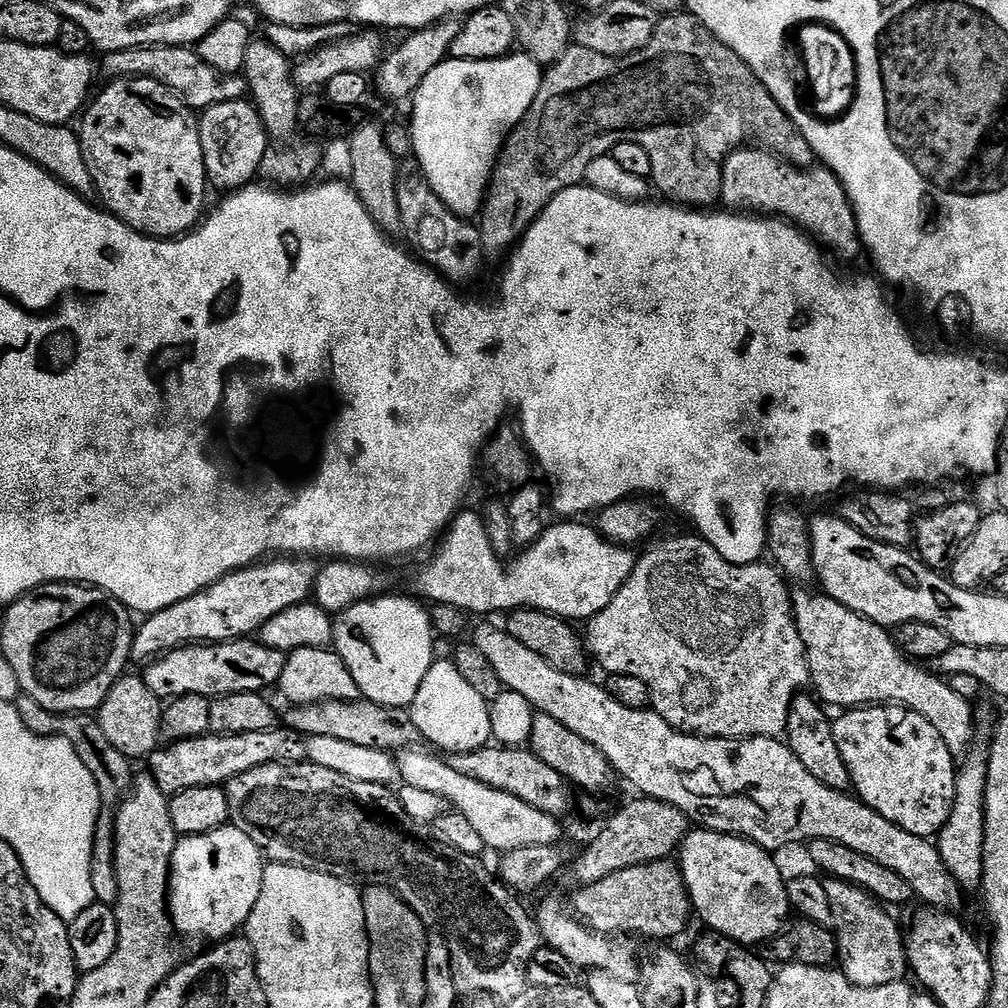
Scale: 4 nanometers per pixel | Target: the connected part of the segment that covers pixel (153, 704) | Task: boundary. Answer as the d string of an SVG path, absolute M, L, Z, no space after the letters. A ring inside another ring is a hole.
M125 674L117 680L116 685L106 694L98 709L98 719L102 734L114 750L129 758L147 758L156 751L161 743L160 714L162 700L157 693L150 690L150 686L139 675Z

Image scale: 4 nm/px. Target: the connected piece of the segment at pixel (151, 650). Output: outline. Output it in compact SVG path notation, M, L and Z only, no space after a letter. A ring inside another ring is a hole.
M268 558L226 574L198 594L174 602L174 606L166 606L166 610L151 613L145 619L148 621L135 629L132 660L152 662L161 654L175 652L193 642L222 644L255 637L274 614L282 614L282 610L290 610L290 606L309 603L317 571L317 561L312 558Z

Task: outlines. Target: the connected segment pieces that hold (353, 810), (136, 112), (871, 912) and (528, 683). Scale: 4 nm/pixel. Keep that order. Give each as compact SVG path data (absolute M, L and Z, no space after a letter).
M301 762L254 766L254 770L246 770L246 774L228 781L226 791L231 827L242 830L264 853L265 861L328 872L350 884L391 888L399 894L416 911L425 928L446 938L457 993L472 992L468 994L483 994L507 1002L529 987L528 967L542 944L533 913L531 916L516 901L519 899L484 869L483 859L446 846L431 831L413 822L391 787L358 782L334 774L326 766Z
M116 78L111 81L109 88L104 88L100 93L95 93L94 99L83 109L82 115L79 117L78 135L80 137L80 145L82 146L82 154L86 158L86 166L90 166L90 174L95 191L100 192L100 196L104 199L103 207L112 215L117 216L123 224L128 224L135 232L141 232L143 236L153 238L179 238L192 231L199 225L202 217L205 215L204 195L210 192L208 175L206 174L206 166L204 165L204 155L202 154L202 138L200 137L200 121L197 113L193 109L188 108L181 102L177 96L170 91L164 84L159 84L157 80L149 80L147 78Z
M824 880L830 897L831 929L836 933L836 955L839 971L854 986L873 988L898 982L909 975L906 936L892 921L891 911L885 910L876 897L844 880Z
M484 622L480 629L477 630L474 636L474 642L478 646L478 650L482 650L482 654L490 661L490 666L494 666L494 671L498 674L498 678L504 683L507 691L514 694L522 694L522 698L526 698L526 702L530 702L530 706L539 715L549 716L562 722L562 726L566 726L568 730L574 734L578 734L578 738L582 738L586 742L590 742L590 746L598 746L598 750L602 750L602 754L610 762L613 773L617 777L620 776L624 780L629 780L634 787L637 788L641 797L649 800L661 800L667 804L672 804L678 810L682 810L682 814L687 816L693 825L699 826L701 829L710 832L724 832L728 836L742 836L745 840L751 840L760 848L769 850L777 850L776 848L788 848L791 844L803 845L805 842L813 840L833 840L842 846L850 846L850 850L858 850L858 854L862 854L866 858L870 858L874 862L878 862L878 866L886 866L886 870L894 870L894 874L898 874L901 878L906 878L906 882L910 882L912 887L912 895L917 901L925 900L925 905L941 910L951 909L951 904L956 904L962 895L962 889L956 883L955 878L950 874L950 870L946 870L946 866L940 857L940 849L931 839L919 836L918 834L910 834L910 830L906 830L902 826L898 826L894 822L890 822L886 818L882 818L882 814L878 814L870 805L865 804L863 800L848 792L835 792L830 790L830 786L822 786L822 782L818 782L818 778L814 778L814 774L810 774L810 770L806 770L806 766L802 766L802 762L798 762L798 758L794 758L792 751L788 749L787 743L781 742L779 739L771 736L754 736L747 740L719 740L713 736L691 736L688 732L679 732L674 726L670 726L670 722L666 722L658 713L648 708L642 710L634 710L630 706L622 706L622 702L618 702L613 696L608 693L607 687L595 684L592 680L584 680L583 675L571 676L562 670L558 670L554 666L550 666L550 662L546 662L546 658L542 658L538 654L534 654L534 650L530 650L527 646L522 646L522 642L518 642L518 638L511 636L503 627L495 628L494 625L488 624L492 622Z

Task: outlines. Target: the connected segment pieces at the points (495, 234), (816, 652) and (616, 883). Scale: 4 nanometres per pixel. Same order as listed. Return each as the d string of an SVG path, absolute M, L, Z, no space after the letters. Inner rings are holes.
M687 11L664 14L657 19L656 29L648 45L634 54L629 56L594 54L594 50L586 50L582 45L573 43L572 47L566 50L566 54L562 54L562 58L558 58L558 62L547 65L540 82L538 98L534 98L534 102L530 106L530 110L526 110L522 122L518 122L516 129L508 135L508 139L504 142L504 149L501 150L500 157L492 168L492 177L488 180L488 190L484 193L484 206L478 216L478 227L485 253L504 251L507 253L528 231L528 227L541 216L548 203L558 193L566 191L567 188L575 188L583 181L586 166L590 166L590 162L594 162L594 158L609 155L612 148L622 142L634 142L638 146L642 146L642 150L646 150L646 154L650 154L650 166L652 167L650 180L655 191L657 188L664 195L661 197L665 201L675 202L681 206L691 206L697 210L711 209L715 205L712 203L720 200L722 165L724 165L726 157L736 148L755 146L771 150L795 168L811 168L817 163L814 150L810 146L810 142L806 142L802 130L798 126L794 126L794 122L786 114L786 110L782 110L782 106L778 106L778 102L774 102L770 90L766 90L766 86L762 86L762 82L756 77L754 70L750 70L750 66L746 66L746 62L742 62L742 58L738 58L738 54L734 50L730 50L730 46L722 43L697 16L693 16Z
M796 590L792 592L792 613L796 619L798 626L798 634L802 634L802 642L806 646L806 658L808 659L808 675L810 677L811 687L814 689L815 695L819 697L825 705L840 708L836 710L851 710L861 706L883 706L885 704L898 704L901 708L909 708L918 714L922 714L922 718L926 718L926 722L930 722L930 726L934 726L934 730L938 730L938 734L942 734L942 742L946 742L946 746L950 750L954 758L960 758L967 755L971 749L971 742L974 738L974 714L972 712L973 705L971 701L959 697L952 689L951 683L947 679L941 678L939 675L926 672L925 667L917 666L913 661L909 660L907 656L901 653L897 646L893 633L876 624L873 620L868 620L864 616L859 616L854 610L850 610L846 606L842 606L842 602L838 602L834 598L821 594L819 591L808 592L812 590Z
M671 859L612 872L610 878L602 878L602 882L594 882L579 890L581 892L572 900L571 911L593 932L606 937L624 931L660 940L656 942L672 942L675 936L683 934L688 919L694 916L684 874L679 863Z

